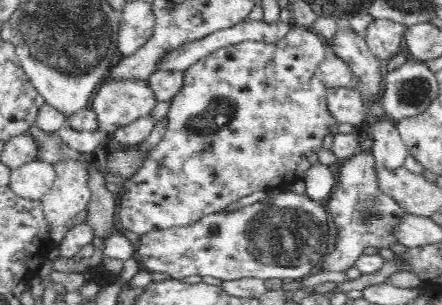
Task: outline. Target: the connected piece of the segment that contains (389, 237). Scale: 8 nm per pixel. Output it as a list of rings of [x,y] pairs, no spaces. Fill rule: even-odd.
[[[360,151],[345,161],[340,167],[339,183],[336,184],[335,190],[331,192],[331,196],[325,202],[327,214],[331,216],[334,232],[336,236],[335,243],[331,250],[331,254],[327,254],[327,258],[321,261],[321,270],[327,272],[346,272],[355,267],[355,260],[359,256],[363,256],[363,250],[374,246],[375,248],[391,248],[395,244],[399,244],[397,237],[393,235],[393,228],[399,224],[399,218],[403,218],[408,214],[405,209],[399,207],[397,201],[393,197],[381,193],[379,185],[377,184],[377,164],[373,158],[373,151]]]

